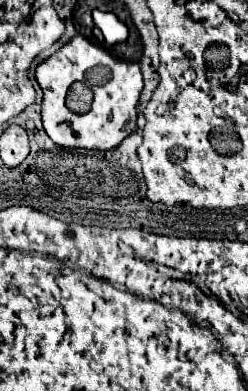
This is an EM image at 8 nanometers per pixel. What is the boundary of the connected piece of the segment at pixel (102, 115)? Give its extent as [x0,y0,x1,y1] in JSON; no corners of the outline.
[35,36,143,150]

